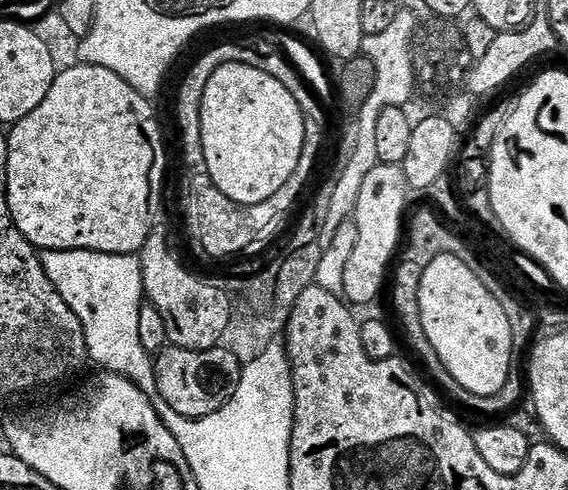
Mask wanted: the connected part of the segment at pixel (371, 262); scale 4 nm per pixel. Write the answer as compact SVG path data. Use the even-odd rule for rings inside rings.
M379 163L362 183L354 213L358 226L358 242L354 245L354 252L350 255L345 272L345 297L349 305L368 304L383 288L385 291L394 257L402 244L404 203L407 202L408 195L410 189L401 165L398 164Z

